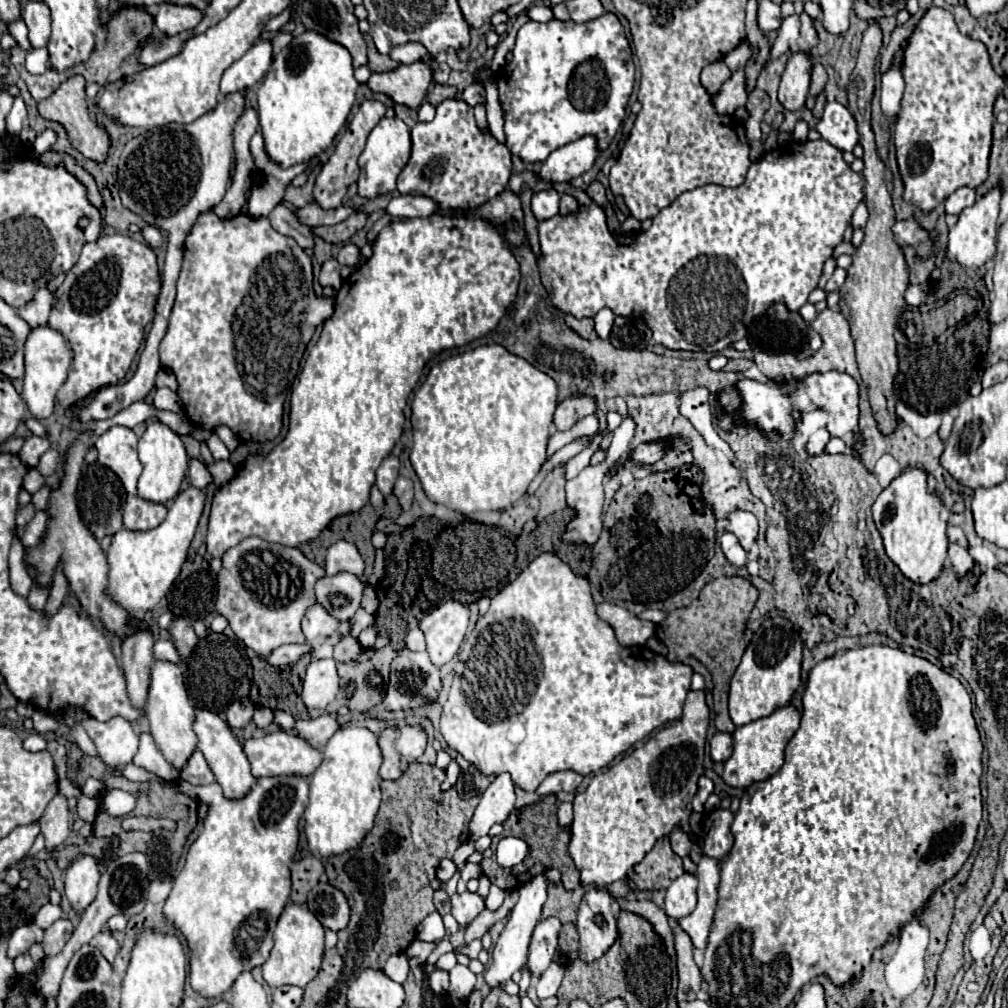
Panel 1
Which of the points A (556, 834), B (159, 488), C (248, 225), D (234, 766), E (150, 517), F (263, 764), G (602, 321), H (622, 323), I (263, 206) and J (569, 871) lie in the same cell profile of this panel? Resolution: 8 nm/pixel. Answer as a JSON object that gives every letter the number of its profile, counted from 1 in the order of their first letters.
{"A":1,"B":2,"C":3,"D":4,"E":5,"F":6,"G":7,"H":8,"I":9,"J":1}

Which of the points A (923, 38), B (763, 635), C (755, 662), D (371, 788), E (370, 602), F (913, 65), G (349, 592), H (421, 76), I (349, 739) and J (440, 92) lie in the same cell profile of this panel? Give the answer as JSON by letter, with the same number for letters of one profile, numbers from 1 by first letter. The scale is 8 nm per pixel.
{"A":1,"B":2,"C":2,"D":3,"E":4,"F":1,"G":5,"H":6,"I":3,"J":7}

